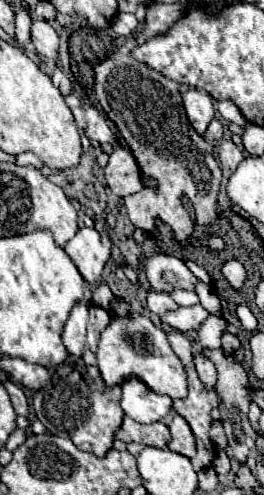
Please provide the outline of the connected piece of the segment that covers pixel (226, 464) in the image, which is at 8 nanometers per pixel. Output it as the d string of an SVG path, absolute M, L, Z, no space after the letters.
M220 450L218 454L216 454L216 460L214 460L214 470L222 476L222 474L228 474L230 472L230 460L228 460L228 456L226 456L226 452L224 450Z

